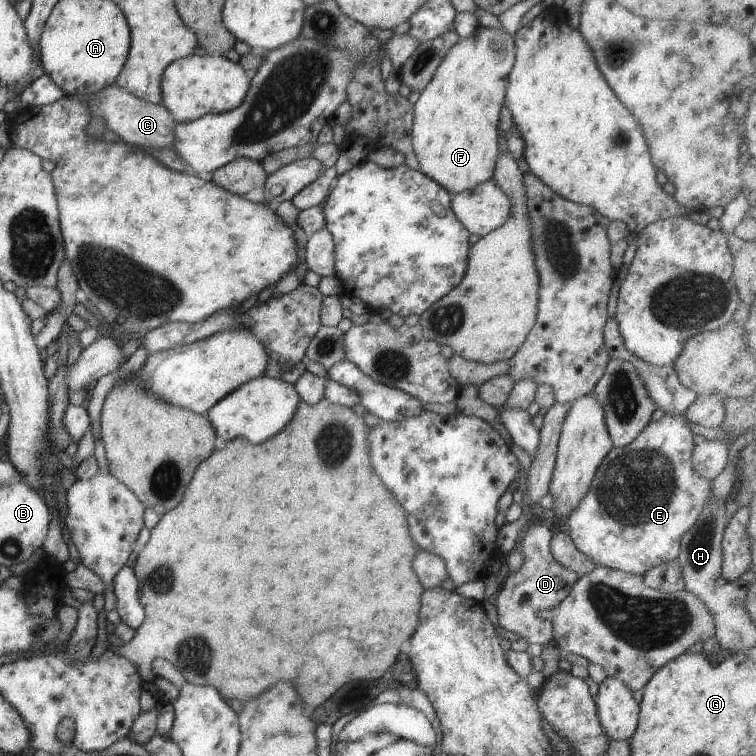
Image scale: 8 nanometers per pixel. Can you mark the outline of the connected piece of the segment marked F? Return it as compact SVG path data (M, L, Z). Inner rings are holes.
M477 26L467 36L453 45L429 82L413 96L412 149L419 172L426 174L449 194L472 189L493 176L495 163L500 156L497 124L508 85L508 74L515 62L514 38L503 28Z

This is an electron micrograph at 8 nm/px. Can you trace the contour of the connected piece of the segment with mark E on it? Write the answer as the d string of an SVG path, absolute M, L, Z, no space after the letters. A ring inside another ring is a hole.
M665 413L659 420L647 423L647 426L645 426L629 444L622 447L613 447L601 459L591 479L589 490L578 502L578 505L566 520L567 528L569 528L568 535L571 537L575 548L577 548L581 554L584 554L591 562L594 562L595 566L601 565L608 569L615 569L624 573L642 576L644 572L649 571L650 568L658 564L675 562L680 549L681 535L696 521L705 497L711 492L710 480L699 476L693 470L690 458L695 445L691 438L693 438L693 433L691 433L689 429L689 421L684 413Z

